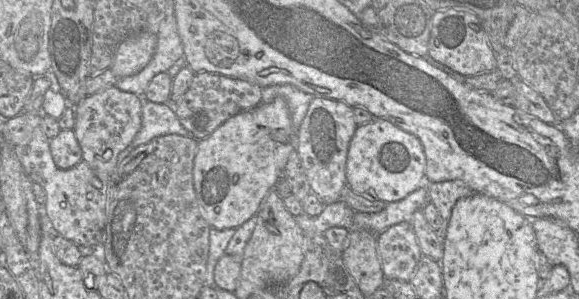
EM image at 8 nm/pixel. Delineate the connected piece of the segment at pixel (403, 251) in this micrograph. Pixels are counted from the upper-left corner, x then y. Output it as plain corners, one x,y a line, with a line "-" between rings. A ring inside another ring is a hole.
400,222
375,234
385,278
409,281
423,255
411,224

